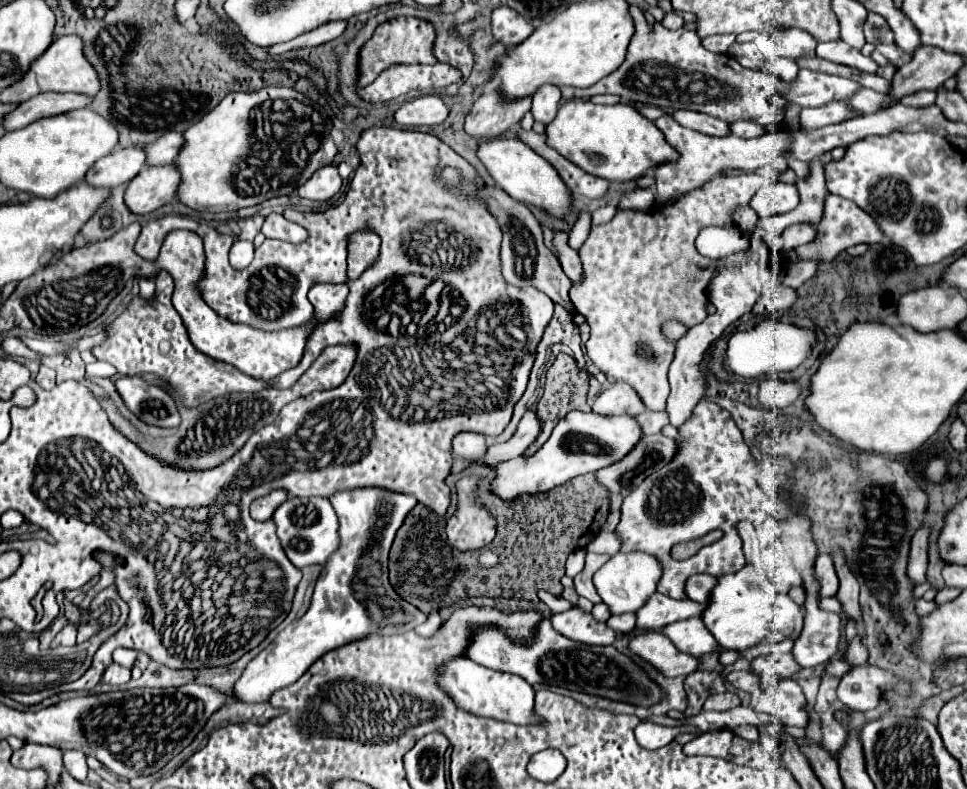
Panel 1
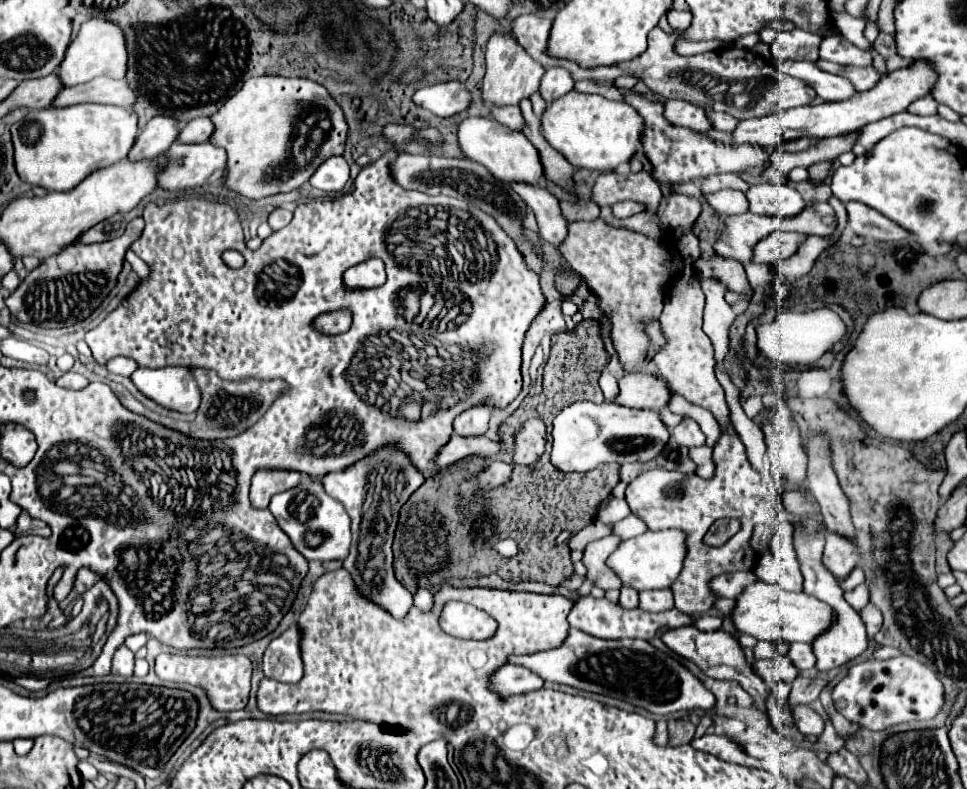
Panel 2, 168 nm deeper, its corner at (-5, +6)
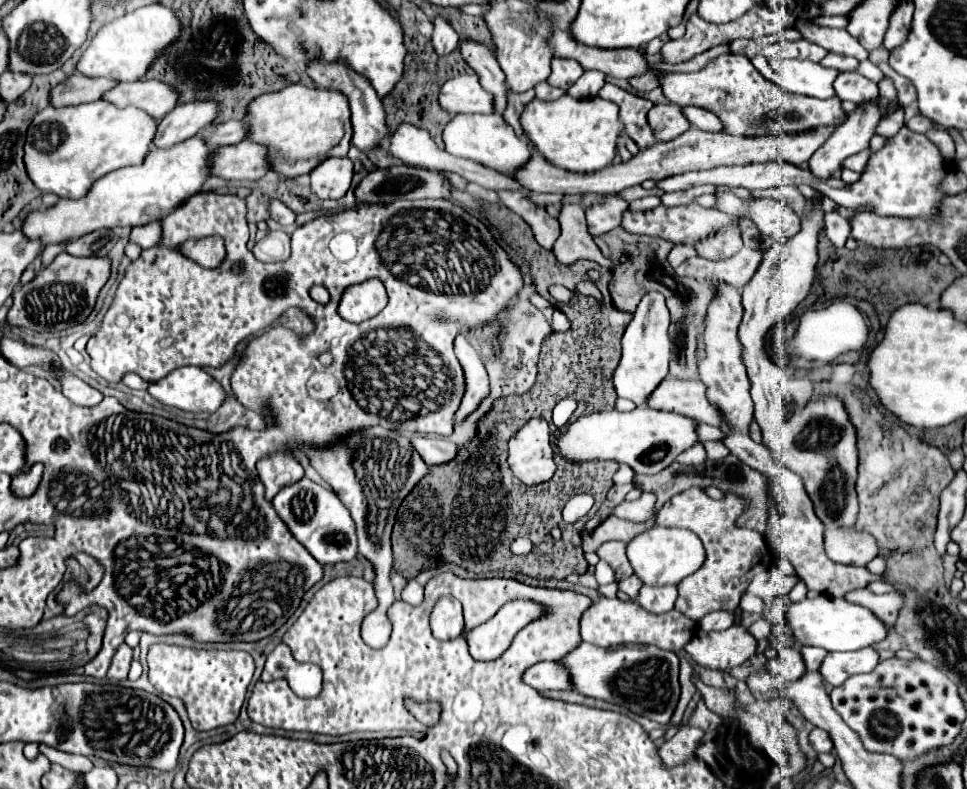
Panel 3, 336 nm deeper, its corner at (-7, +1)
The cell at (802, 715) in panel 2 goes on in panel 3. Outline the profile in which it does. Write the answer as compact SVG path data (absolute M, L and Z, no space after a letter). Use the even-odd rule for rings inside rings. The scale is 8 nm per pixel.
M814 728L814 730L810 732L810 744L812 744L812 748L814 748L818 754L822 754L822 752L832 752L832 748L834 748L828 732L824 732L824 730L820 730L820 728Z

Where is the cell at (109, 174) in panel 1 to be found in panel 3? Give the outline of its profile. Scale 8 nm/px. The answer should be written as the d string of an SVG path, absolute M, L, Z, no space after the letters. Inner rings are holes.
M196 100L188 104L178 104L174 112L170 112L160 124L154 138L154 146L170 148L186 138L200 134L206 126L210 126L220 108L214 100Z

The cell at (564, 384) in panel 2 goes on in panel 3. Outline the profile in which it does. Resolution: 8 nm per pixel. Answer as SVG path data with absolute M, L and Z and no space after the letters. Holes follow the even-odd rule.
M480 200L482 206L482 216L490 222L492 228L496 228L500 232L500 238L512 248L516 250L524 262L528 262L530 270L528 274L534 280L536 292L540 296L544 296L546 300L550 300L558 310L562 310L566 314L566 318L570 320L570 330L566 332L552 332L544 338L542 344L542 354L540 354L540 378L534 384L534 388L530 392L526 392L524 396L506 396L496 400L496 404L492 406L492 410L480 418L478 422L478 430L476 436L460 446L458 454L438 466L430 466L428 468L428 476L424 476L424 480L420 480L420 484L416 484L416 488L404 498L404 504L400 504L398 514L396 514L396 524L392 528L392 552L394 552L394 570L404 574L406 580L412 580L418 576L420 570L428 568L428 564L438 564L438 562L454 562L458 560L458 564L470 572L494 572L494 570L516 570L522 574L528 574L532 578L566 578L568 574L584 574L588 568L588 562L584 558L582 552L582 528L584 524L598 512L598 508L604 504L608 490L612 488L612 476L618 470L618 464L614 460L590 460L584 464L572 464L570 460L564 460L564 456L558 456L558 470L556 474L544 482L542 486L524 486L520 484L520 480L516 480L516 476L512 476L508 462L506 462L506 444L512 438L512 434L516 434L530 418L534 416L542 416L542 418L552 418L552 408L566 396L574 398L578 402L576 408L576 418L586 414L586 412L606 412L606 410L614 410L614 402L616 402L616 390L612 384L612 372L616 370L618 362L620 362L620 336L624 334L624 328L628 326L628 320L632 320L632 314L626 314L618 308L614 308L610 294L608 294L608 282L612 278L610 272L606 272L606 268L598 266L596 262L588 262L588 260L578 260L576 264L564 266L560 264L552 252L540 248L528 228L528 224L512 214L506 206L502 204L492 204L486 200ZM594 268L600 272L600 280L596 282L596 286L600 288L602 296L604 296L604 304L600 306L592 296L582 296L576 292L576 284L578 282L586 282L588 276L586 272ZM552 284L560 284L566 286L568 290L572 290L572 298L568 304L556 302L548 288ZM464 476L470 476L470 482L464 490ZM574 494L592 494L596 498L596 504L592 508L592 512L584 518L580 518L580 522L576 524L566 524L562 520L562 508L568 502L570 496ZM552 526L560 526L562 528L562 540L552 540L550 536L550 528ZM518 536L528 536L534 542L532 554L528 556L514 556L510 552L510 544L512 538Z

